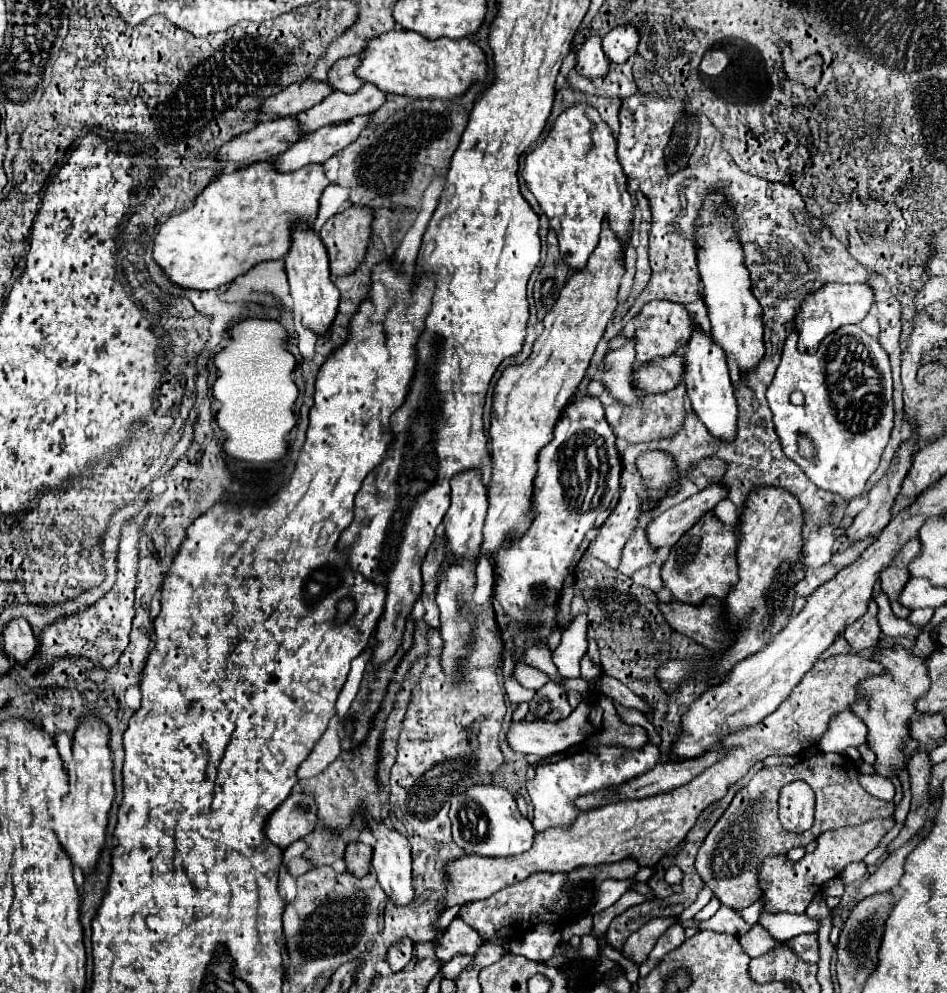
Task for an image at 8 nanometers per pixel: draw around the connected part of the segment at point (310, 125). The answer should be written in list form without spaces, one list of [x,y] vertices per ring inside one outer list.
[[[363,84],[355,94],[349,96],[331,92],[323,102],[319,102],[309,110],[299,112],[295,118],[299,122],[301,134],[309,134],[327,124],[339,124],[343,120],[351,120],[361,114],[371,114],[383,102],[385,102],[385,94],[381,94],[381,90]]]

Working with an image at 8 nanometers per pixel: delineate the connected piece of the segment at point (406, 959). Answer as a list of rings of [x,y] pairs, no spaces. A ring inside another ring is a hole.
[[[401,938],[389,948],[385,962],[389,964],[389,968],[393,972],[397,972],[397,970],[407,968],[411,964],[411,960],[413,960],[413,942],[409,938]]]

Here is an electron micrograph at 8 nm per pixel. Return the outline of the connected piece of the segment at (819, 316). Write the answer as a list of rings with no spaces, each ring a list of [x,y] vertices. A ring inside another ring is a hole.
[[[825,284],[817,292],[805,296],[803,304],[797,308],[793,318],[793,328],[799,334],[799,350],[815,352],[819,342],[845,324],[859,324],[875,302],[875,292],[871,286],[861,284]]]

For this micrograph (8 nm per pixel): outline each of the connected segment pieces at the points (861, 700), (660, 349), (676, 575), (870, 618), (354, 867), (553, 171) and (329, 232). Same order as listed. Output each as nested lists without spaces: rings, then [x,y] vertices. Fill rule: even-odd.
[[[881,646],[877,648],[877,654],[871,656],[871,660],[879,662],[885,668],[885,674],[879,676],[869,676],[857,684],[859,698],[853,702],[851,712],[867,726],[867,742],[877,754],[875,770],[881,776],[895,776],[901,772],[903,762],[907,760],[905,754],[901,752],[901,744],[905,738],[909,738],[909,718],[915,714],[913,702],[925,694],[929,688],[929,678],[927,678],[927,668],[921,658],[913,656],[907,652],[903,646]]]
[[[653,300],[641,308],[641,312],[635,316],[635,360],[639,364],[649,362],[655,356],[671,356],[675,352],[683,352],[683,348],[689,342],[689,336],[693,332],[693,320],[685,306],[669,300]]]
[[[707,512],[671,548],[669,560],[661,566],[663,584],[671,590],[675,600],[685,604],[701,604],[701,600],[705,600],[707,596],[715,596],[723,600],[739,580],[735,552],[737,552],[737,536],[733,528],[717,520],[713,512]]]
[[[873,598],[867,604],[867,612],[861,618],[857,618],[853,624],[849,624],[849,628],[845,628],[843,636],[849,642],[853,654],[879,644],[881,628],[877,622],[877,604]]]
[[[349,842],[347,848],[345,848],[345,864],[347,864],[347,870],[353,876],[357,876],[357,878],[369,874],[369,858],[371,858],[371,852],[373,852],[371,846],[365,846],[361,842]]]
[[[573,104],[553,122],[541,146],[533,148],[523,168],[527,188],[539,200],[549,216],[551,228],[557,232],[561,258],[573,270],[585,266],[601,232],[603,216],[609,216],[611,228],[629,246],[629,230],[633,222],[633,204],[627,192],[627,176],[617,160],[617,142],[609,124],[589,104]]]
[[[351,206],[347,210],[331,216],[325,222],[319,236],[321,236],[321,240],[329,252],[329,264],[331,264],[333,276],[347,276],[361,264],[361,258],[365,256],[365,246],[369,244],[369,230],[371,230],[369,210],[359,208],[359,206]]]

